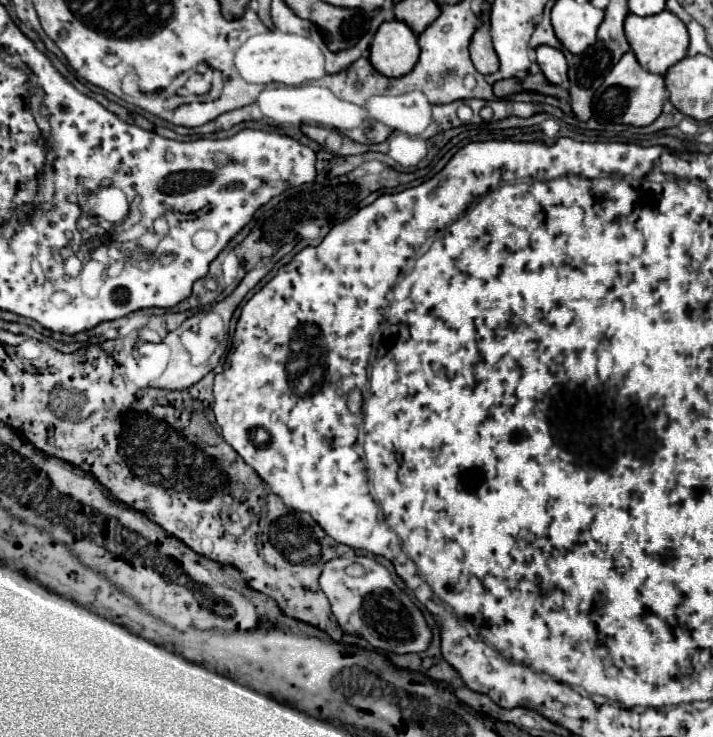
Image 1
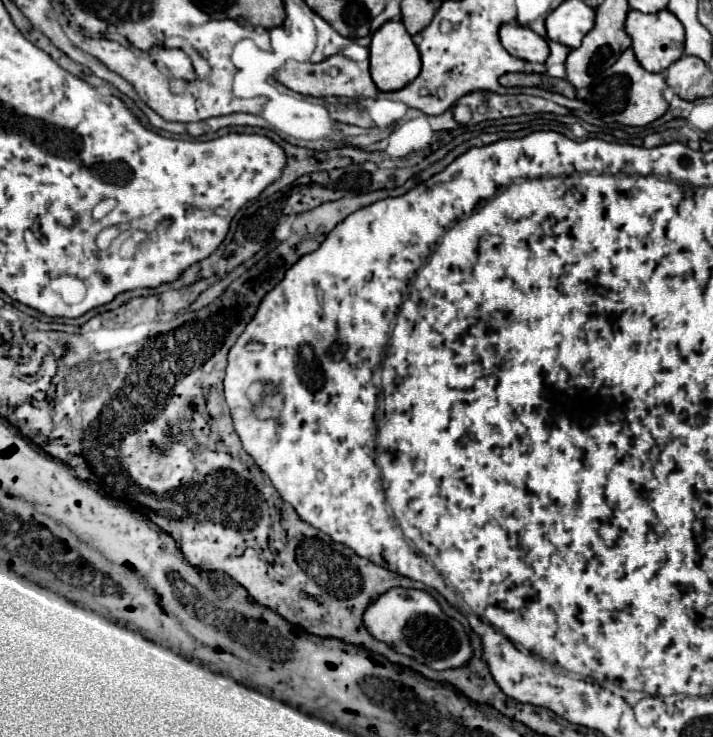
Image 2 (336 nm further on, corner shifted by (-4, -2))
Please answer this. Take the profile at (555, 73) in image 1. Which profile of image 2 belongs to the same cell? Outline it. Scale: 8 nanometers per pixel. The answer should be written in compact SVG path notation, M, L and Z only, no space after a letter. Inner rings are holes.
M506 23L498 31L500 43L504 49L524 61L534 61L534 63L544 63L550 49L548 41L534 33L530 27L524 27L520 23Z

